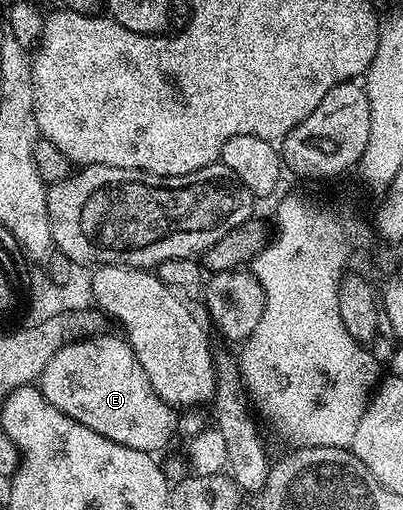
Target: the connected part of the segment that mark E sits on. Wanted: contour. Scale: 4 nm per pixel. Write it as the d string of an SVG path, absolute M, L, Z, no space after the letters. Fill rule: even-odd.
M102 332L61 346L41 372L41 392L84 428L92 428L92 432L100 432L100 436L108 436L116 444L157 455L174 438L178 426L175 407L154 391L125 337L117 337Z

